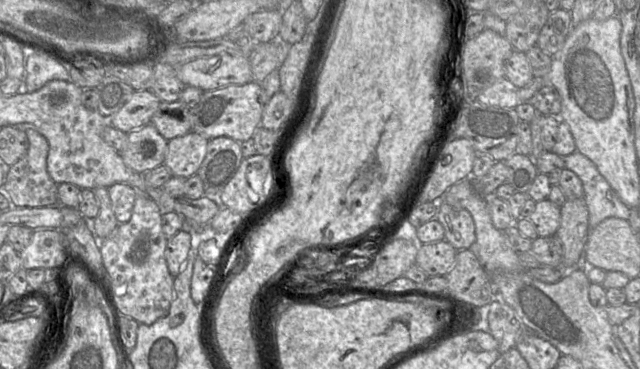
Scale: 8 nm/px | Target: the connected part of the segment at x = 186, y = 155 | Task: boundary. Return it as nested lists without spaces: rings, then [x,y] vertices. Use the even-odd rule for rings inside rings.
[[[190,131],[168,141],[164,164],[174,176],[189,178],[197,173],[207,154],[209,139]]]

